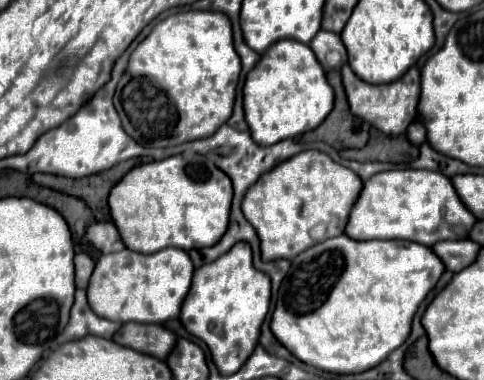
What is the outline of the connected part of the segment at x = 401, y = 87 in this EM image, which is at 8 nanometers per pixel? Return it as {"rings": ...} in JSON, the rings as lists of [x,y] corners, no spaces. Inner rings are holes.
{"rings":[[[342,66],[342,84],[348,96],[350,112],[366,122],[370,122],[374,128],[388,136],[400,136],[406,134],[408,124],[416,118],[416,106],[420,98],[420,72],[418,68],[410,68],[402,78],[390,84],[368,84],[360,80],[350,66]]]}

